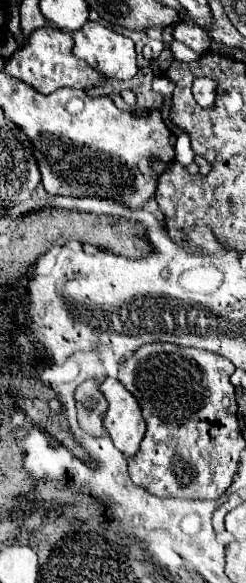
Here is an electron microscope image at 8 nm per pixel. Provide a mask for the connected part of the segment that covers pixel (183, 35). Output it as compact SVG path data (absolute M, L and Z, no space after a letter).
M179 22L175 26L173 38L179 40L179 42L183 42L191 50L195 50L197 54L203 54L209 48L209 44L211 44L211 40L205 34L205 30L201 30L199 26L193 26L193 24L185 24L185 22Z

